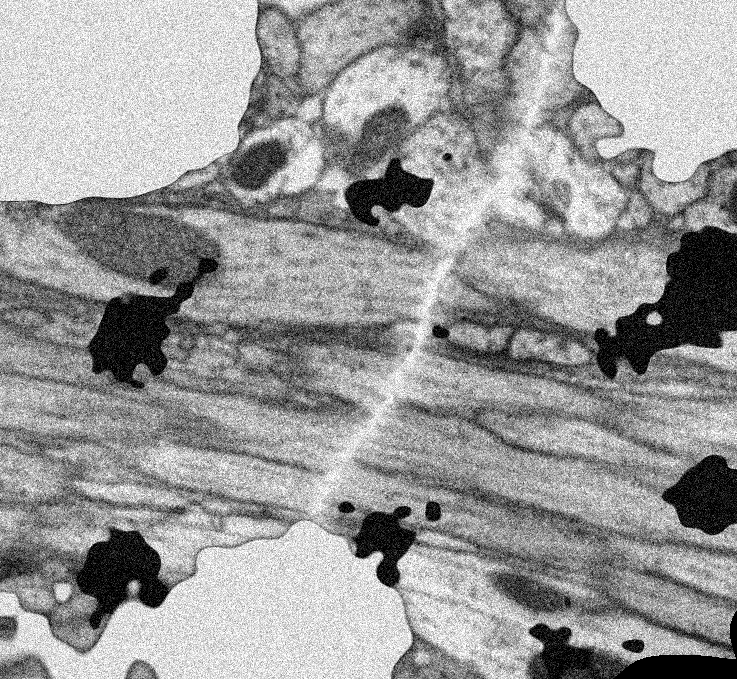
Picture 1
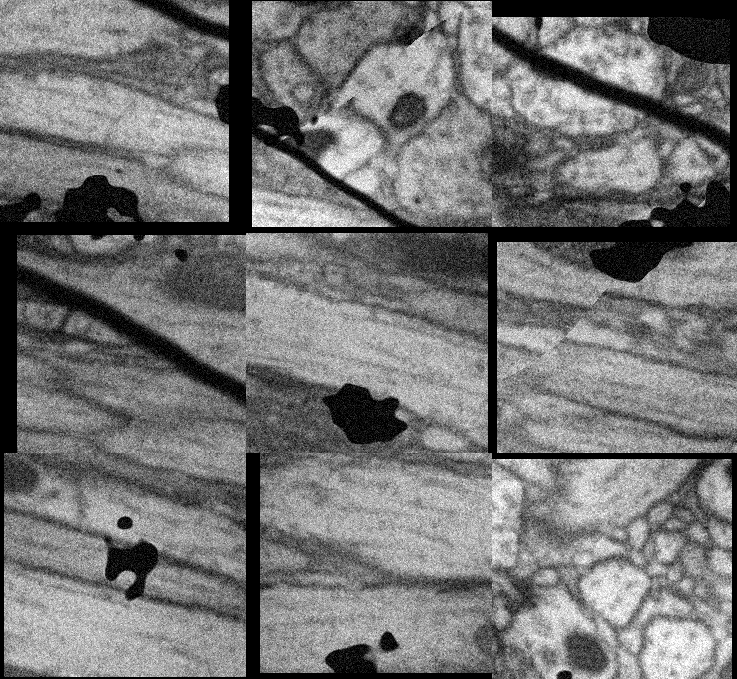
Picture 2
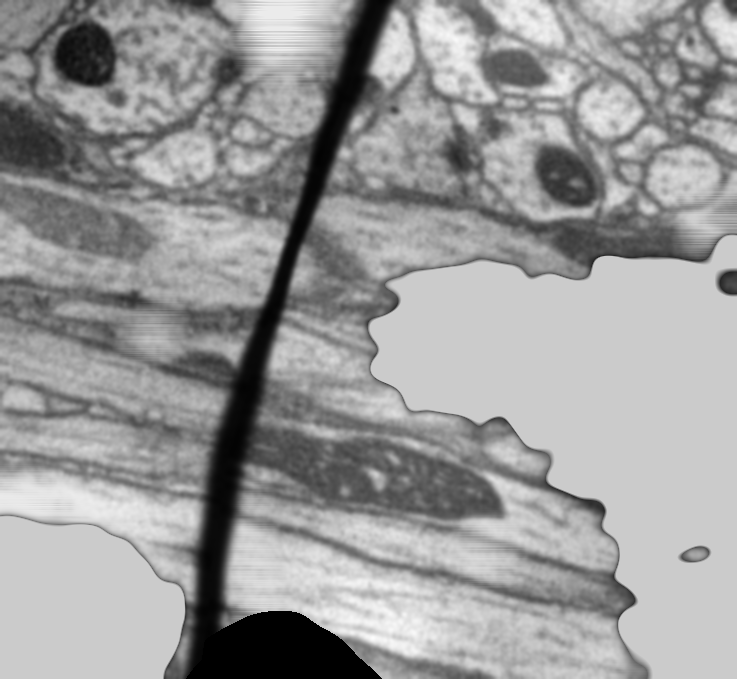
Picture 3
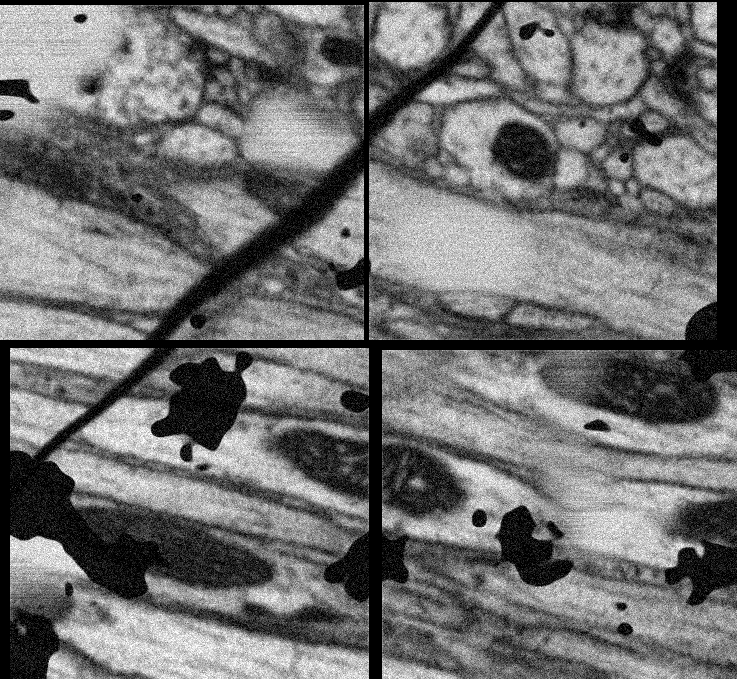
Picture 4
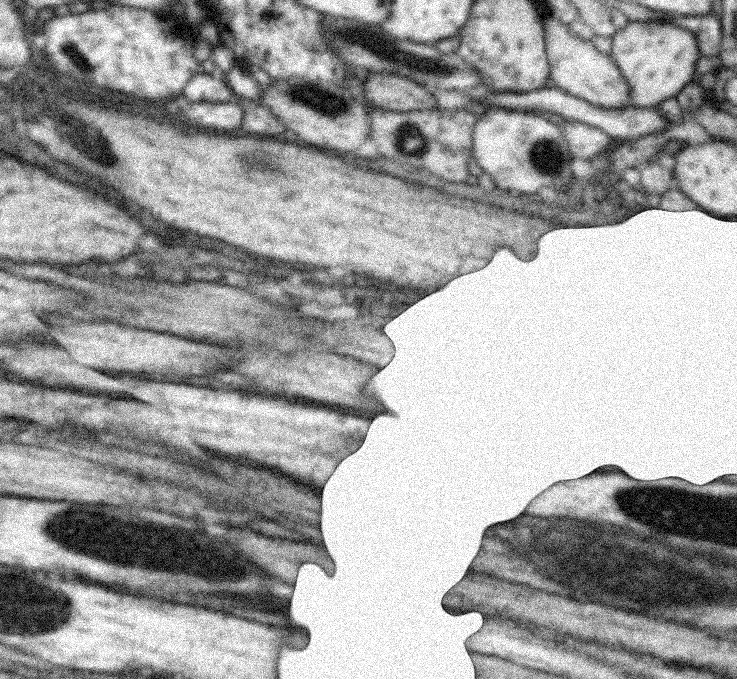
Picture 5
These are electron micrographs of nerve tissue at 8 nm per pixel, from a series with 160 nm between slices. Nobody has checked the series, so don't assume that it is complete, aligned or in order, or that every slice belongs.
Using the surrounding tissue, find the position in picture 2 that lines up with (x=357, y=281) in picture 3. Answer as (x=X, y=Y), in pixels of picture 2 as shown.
(x=134, y=29)

